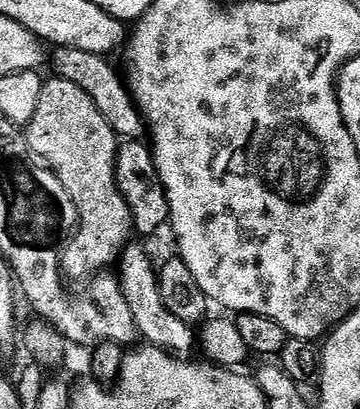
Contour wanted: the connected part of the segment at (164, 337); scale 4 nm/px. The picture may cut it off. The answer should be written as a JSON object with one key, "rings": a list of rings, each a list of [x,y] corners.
{"rings":[[[127,244],[123,246],[121,253],[117,258],[117,279],[119,288],[125,298],[125,304],[129,304],[129,312],[132,313],[135,321],[135,328],[138,337],[148,346],[157,346],[161,350],[166,350],[175,356],[187,356],[191,349],[196,349],[197,338],[193,333],[192,327],[181,321],[173,312],[161,304],[159,295],[159,281],[157,279],[157,270],[151,266],[151,258],[139,246]]]}

